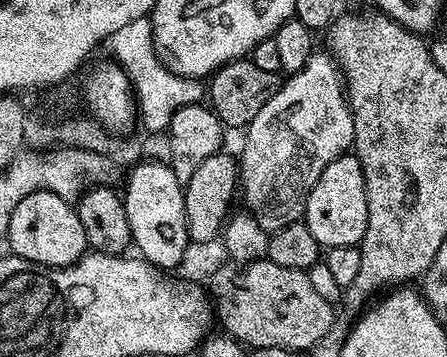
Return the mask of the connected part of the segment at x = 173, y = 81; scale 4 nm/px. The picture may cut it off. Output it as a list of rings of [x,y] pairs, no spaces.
[[[145,17],[127,22],[120,30],[109,37],[108,48],[114,56],[114,61],[127,74],[129,84],[133,87],[134,100],[137,102],[138,119],[149,134],[164,133],[170,124],[175,110],[183,105],[200,103],[206,95],[204,83],[194,77],[176,76],[163,66],[155,54],[152,21]]]

